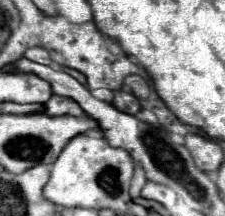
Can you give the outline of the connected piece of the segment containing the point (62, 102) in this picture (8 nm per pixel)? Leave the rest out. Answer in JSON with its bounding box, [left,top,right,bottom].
[43,95,83,117]

